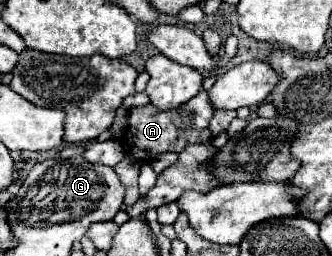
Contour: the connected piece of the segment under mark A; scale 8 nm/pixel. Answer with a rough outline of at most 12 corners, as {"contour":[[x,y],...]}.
{"contour":[[201,91],[171,111],[133,107],[125,145],[139,161],[211,143]]}

